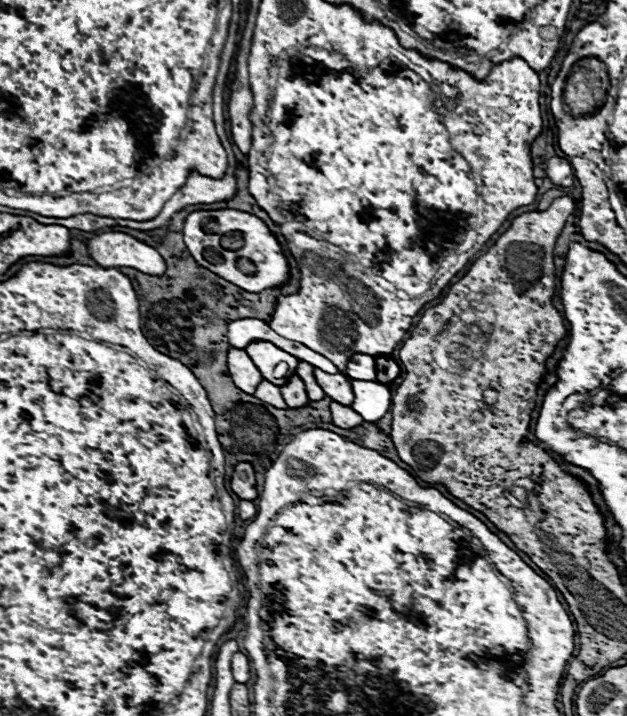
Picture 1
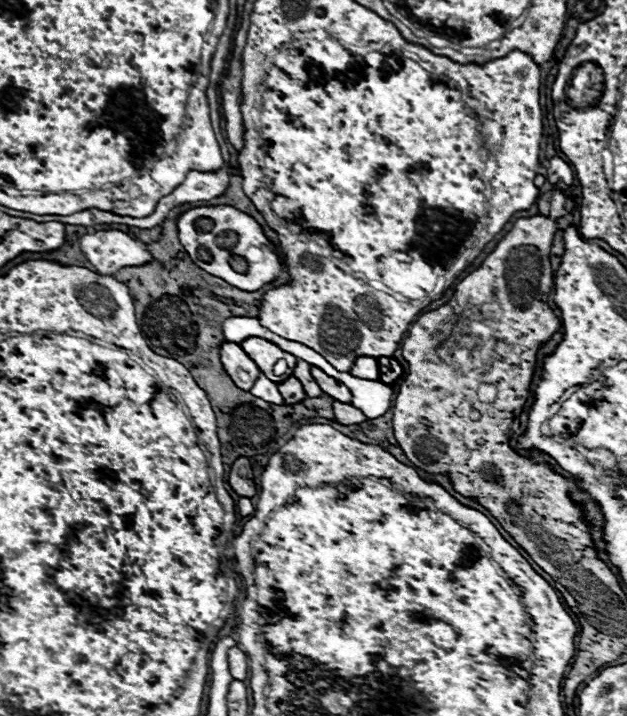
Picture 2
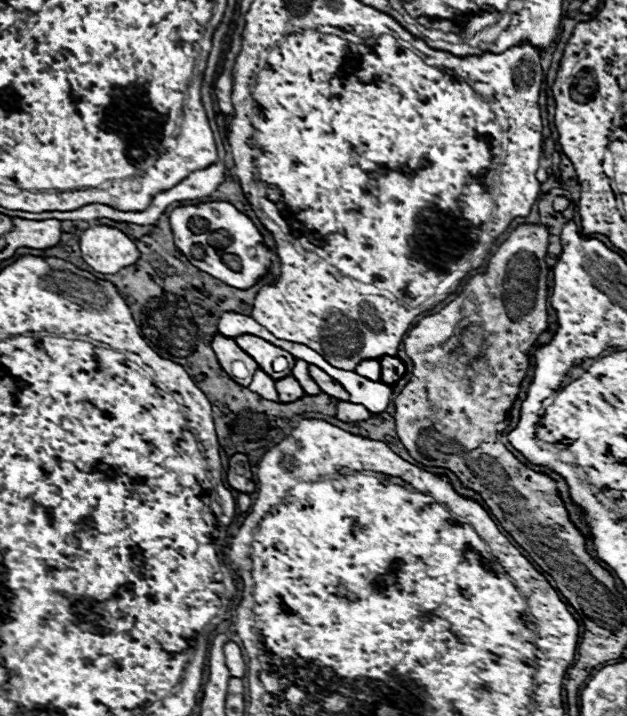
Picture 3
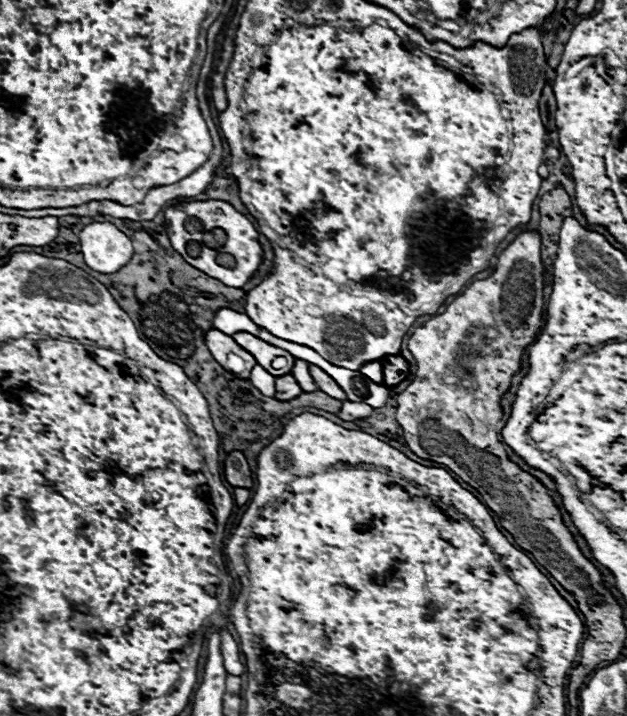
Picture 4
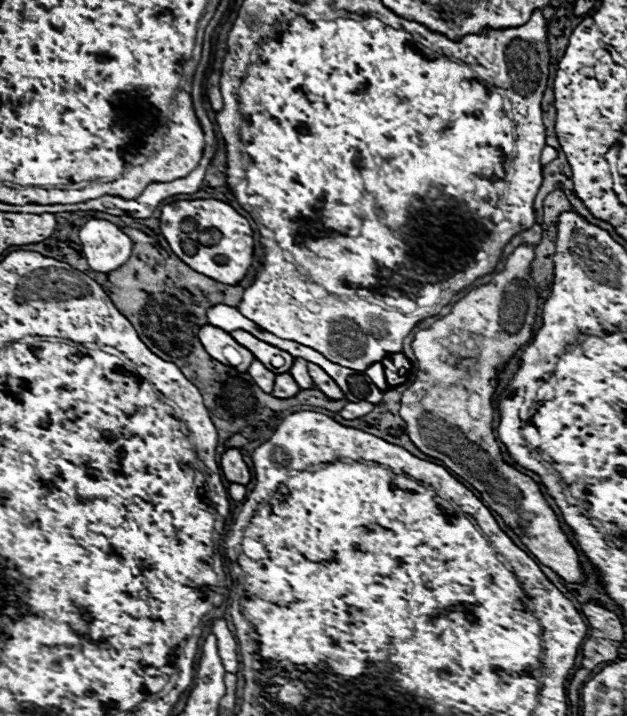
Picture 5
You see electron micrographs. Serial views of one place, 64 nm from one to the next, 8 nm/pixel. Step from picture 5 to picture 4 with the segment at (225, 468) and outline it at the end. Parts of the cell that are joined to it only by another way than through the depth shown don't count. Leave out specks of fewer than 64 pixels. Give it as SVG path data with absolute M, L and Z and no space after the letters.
M232 450L226 460L224 460L224 478L232 484L232 486L240 486L240 488L252 488L254 480L252 480L252 472L250 466L244 458L242 452Z

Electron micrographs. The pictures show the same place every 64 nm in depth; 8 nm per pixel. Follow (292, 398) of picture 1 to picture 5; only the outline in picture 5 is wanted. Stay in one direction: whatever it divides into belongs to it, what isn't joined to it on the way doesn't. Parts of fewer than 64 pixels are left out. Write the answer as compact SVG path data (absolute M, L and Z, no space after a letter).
M288 372L276 376L276 384L274 384L274 390L272 390L274 396L292 398L292 396L296 396L296 392L300 392L300 388L298 388L298 384L292 380L292 376Z

